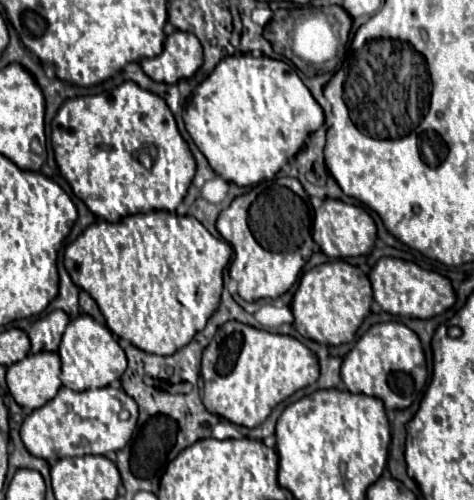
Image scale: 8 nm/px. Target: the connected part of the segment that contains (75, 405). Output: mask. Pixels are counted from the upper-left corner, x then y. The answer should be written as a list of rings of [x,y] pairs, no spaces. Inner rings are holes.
[[[60,388],[58,394],[42,408],[36,408],[26,416],[22,424],[22,442],[32,456],[44,458],[50,464],[68,456],[108,454],[116,452],[130,440],[138,420],[136,402],[122,388],[94,388],[94,390],[70,390]],[[124,414],[128,414],[124,418]]]

